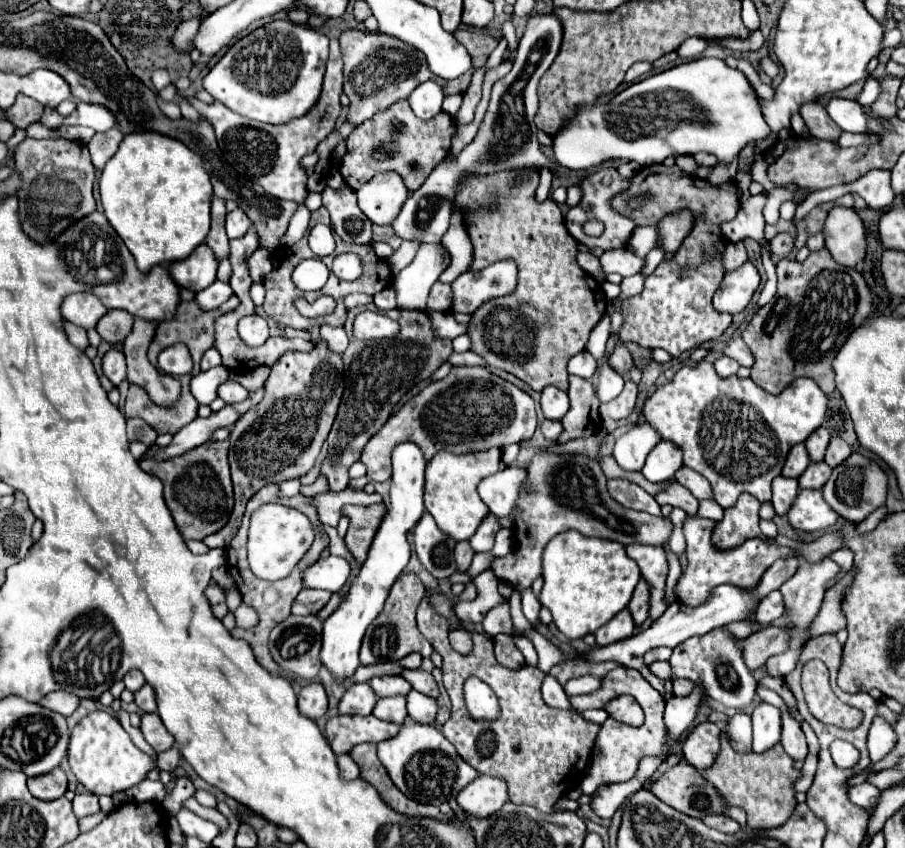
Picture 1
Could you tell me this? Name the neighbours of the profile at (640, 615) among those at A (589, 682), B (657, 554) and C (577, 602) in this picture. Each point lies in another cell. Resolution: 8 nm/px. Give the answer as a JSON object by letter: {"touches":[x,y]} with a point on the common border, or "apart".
{"A":"apart","B":{"touches":[649,595]},"C":{"touches":[632,592]}}

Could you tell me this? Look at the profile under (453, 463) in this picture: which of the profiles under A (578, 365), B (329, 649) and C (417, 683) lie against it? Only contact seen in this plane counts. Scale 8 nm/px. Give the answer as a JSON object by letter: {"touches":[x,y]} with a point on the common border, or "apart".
{"A":"apart","B":{"touches":[424,487]},"C":"apart"}

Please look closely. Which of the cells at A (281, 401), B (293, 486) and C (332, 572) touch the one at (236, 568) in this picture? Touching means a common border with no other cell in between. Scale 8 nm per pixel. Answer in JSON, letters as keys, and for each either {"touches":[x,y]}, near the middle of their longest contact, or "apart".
{"A":{"touches":[244,512]},"B":{"touches":[287,496]},"C":{"touches":[305,570]}}

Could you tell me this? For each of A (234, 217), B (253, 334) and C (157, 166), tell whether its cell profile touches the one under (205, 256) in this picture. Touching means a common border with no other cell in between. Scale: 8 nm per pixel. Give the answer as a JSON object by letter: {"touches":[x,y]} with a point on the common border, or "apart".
{"A":"apart","B":"apart","C":{"touches":[187,257]}}

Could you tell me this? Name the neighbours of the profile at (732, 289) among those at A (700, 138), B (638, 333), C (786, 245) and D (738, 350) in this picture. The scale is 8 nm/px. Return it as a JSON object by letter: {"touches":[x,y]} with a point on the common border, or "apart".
{"A":"apart","B":{"touches":[712,298]},"C":"apart","D":"apart"}

